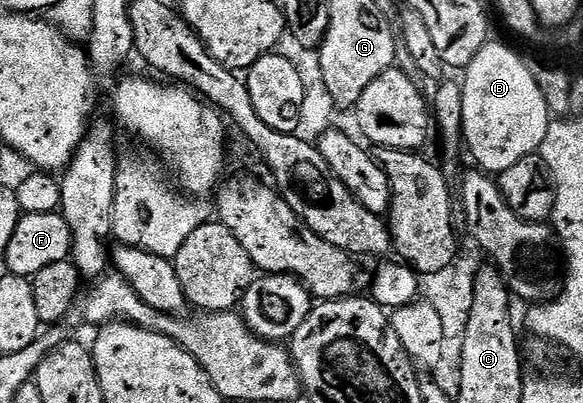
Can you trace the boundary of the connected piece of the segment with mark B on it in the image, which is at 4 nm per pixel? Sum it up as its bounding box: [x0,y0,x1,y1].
[461,41,551,173]

